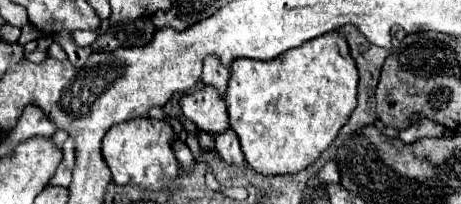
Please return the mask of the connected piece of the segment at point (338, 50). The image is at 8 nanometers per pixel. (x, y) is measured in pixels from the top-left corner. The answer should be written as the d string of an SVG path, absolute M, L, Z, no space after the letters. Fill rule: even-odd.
M339 32L291 48L275 62L233 62L225 104L247 164L263 176L297 174L311 166L349 120L357 104L357 80Z

